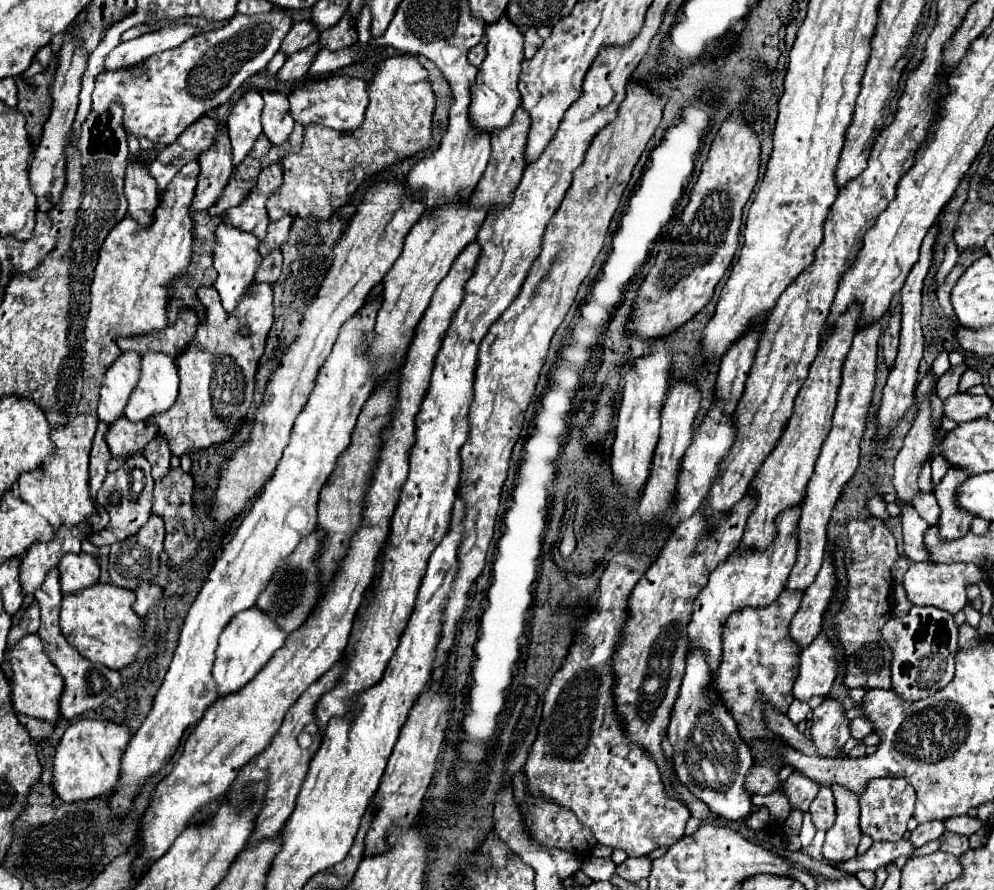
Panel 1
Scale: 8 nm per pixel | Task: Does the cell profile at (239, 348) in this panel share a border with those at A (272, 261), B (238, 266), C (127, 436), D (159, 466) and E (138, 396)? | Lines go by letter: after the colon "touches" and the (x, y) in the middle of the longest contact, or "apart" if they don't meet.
A: touches (262, 282)
B: touches (239, 299)
C: touches (155, 424)
D: touches (167, 441)
E: touches (177, 391)

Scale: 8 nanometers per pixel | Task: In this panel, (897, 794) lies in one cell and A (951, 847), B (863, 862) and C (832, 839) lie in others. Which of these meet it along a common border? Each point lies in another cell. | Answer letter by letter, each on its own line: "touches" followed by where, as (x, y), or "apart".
A: apart
B: touches (887, 841)
C: touches (859, 815)

